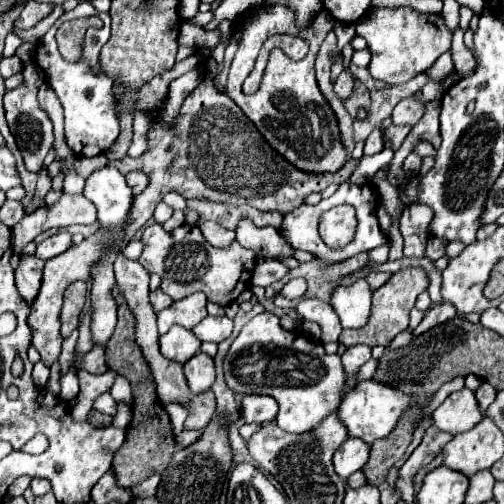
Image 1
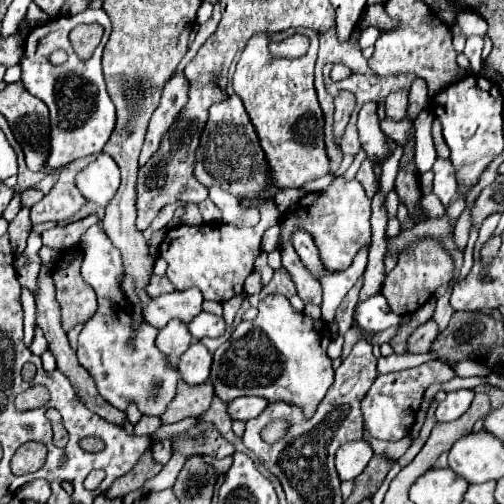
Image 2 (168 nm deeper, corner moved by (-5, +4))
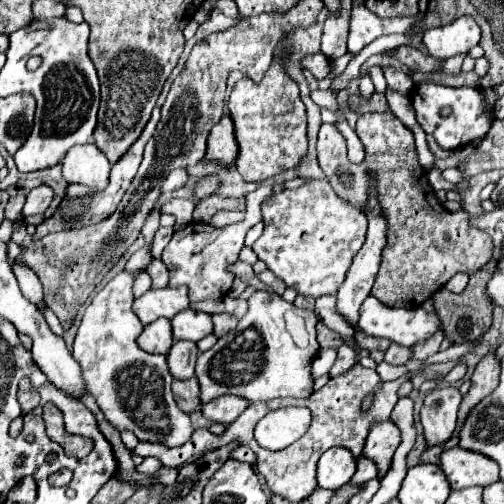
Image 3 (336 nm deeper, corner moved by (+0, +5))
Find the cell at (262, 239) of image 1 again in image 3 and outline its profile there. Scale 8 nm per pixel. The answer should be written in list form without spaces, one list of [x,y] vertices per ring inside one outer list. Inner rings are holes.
[[[176,169],[176,171],[168,173],[168,179],[164,179],[164,187],[162,187],[162,191],[164,191],[164,193],[176,191],[176,189],[184,187],[184,185],[188,183],[188,179],[190,179],[190,175],[188,175],[186,169]]]

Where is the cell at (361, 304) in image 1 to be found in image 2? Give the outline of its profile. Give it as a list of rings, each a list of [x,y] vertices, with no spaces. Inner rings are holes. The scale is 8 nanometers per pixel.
[[[377,294],[377,296],[365,300],[363,304],[357,304],[355,322],[357,322],[357,326],[361,326],[365,330],[379,332],[379,330],[387,330],[391,326],[399,326],[403,322],[403,316],[391,312],[385,296]]]

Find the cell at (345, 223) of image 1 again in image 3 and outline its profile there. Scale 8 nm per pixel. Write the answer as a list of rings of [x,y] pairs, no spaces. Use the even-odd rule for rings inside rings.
[[[326,179],[312,181],[300,189],[284,189],[282,193],[274,193],[268,201],[264,201],[262,217],[264,217],[262,219],[264,233],[252,245],[252,249],[256,251],[258,259],[262,259],[276,277],[280,277],[288,287],[296,289],[304,297],[316,299],[322,295],[334,295],[344,281],[348,265],[352,265],[354,253],[360,251],[366,239],[368,223],[364,211],[344,201],[342,197],[336,197],[336,191]]]

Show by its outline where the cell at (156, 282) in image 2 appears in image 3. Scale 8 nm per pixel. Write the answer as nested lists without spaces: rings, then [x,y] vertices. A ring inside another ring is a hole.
[[[154,259],[146,269],[148,269],[150,277],[152,277],[152,287],[166,287],[168,285],[168,269],[166,269],[166,265],[162,261]]]

